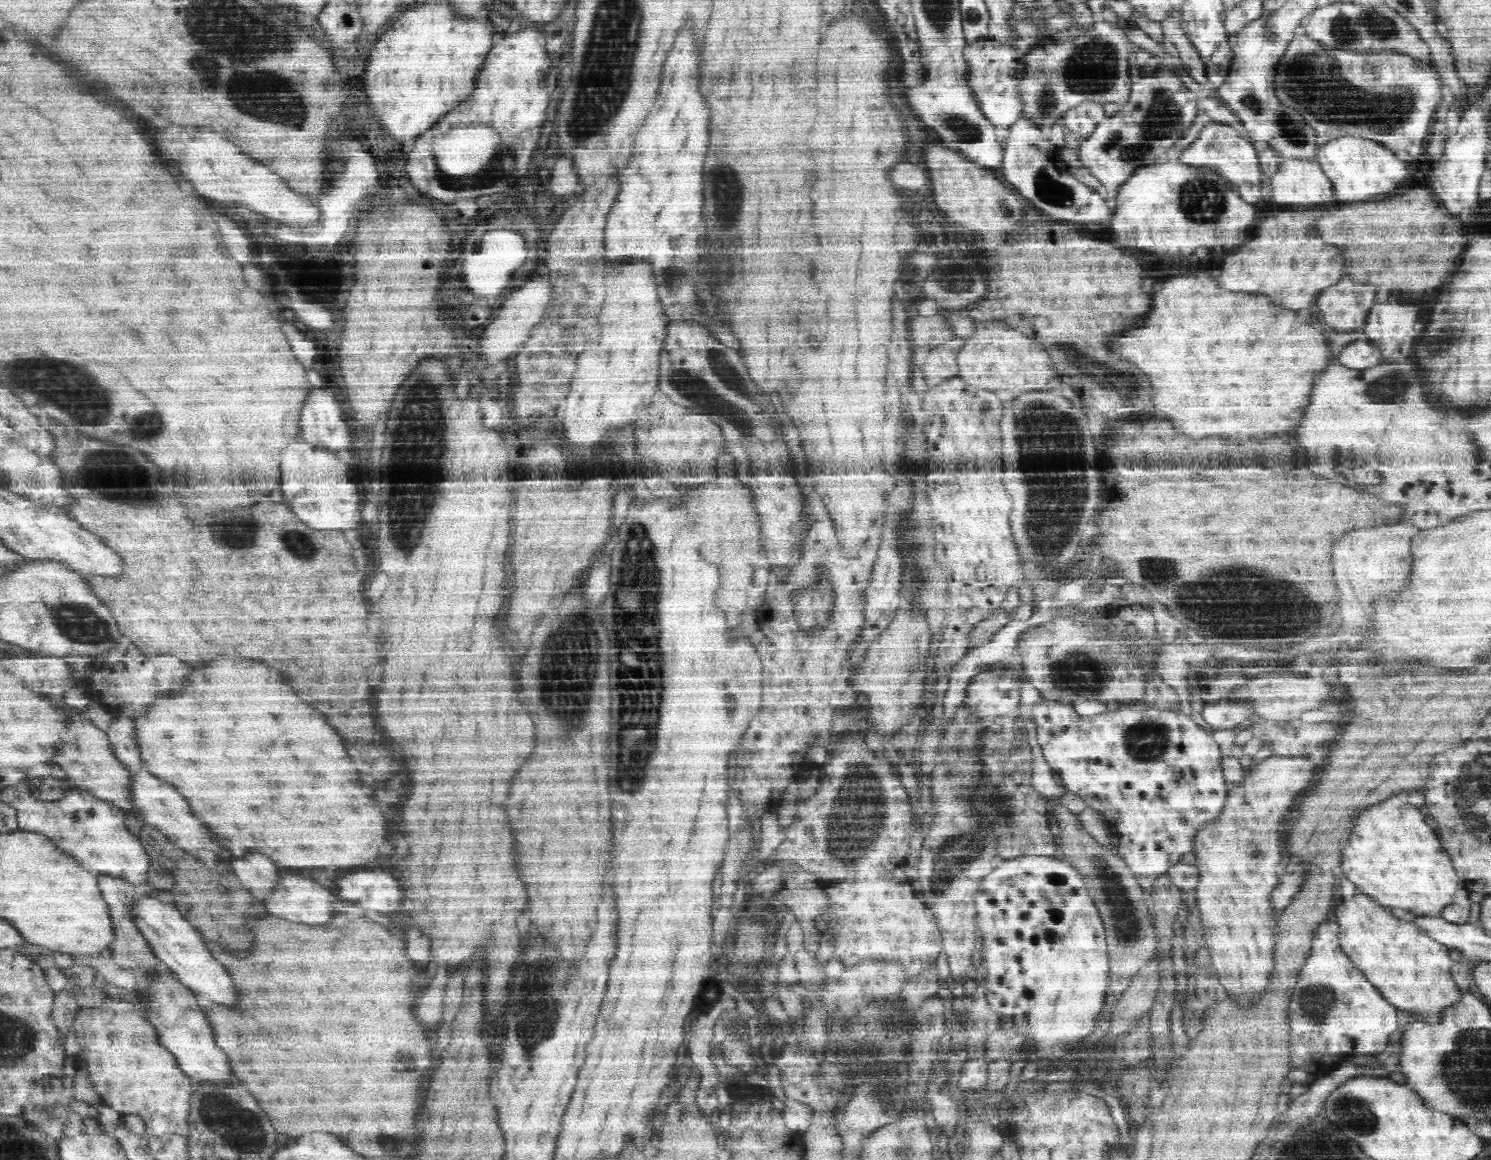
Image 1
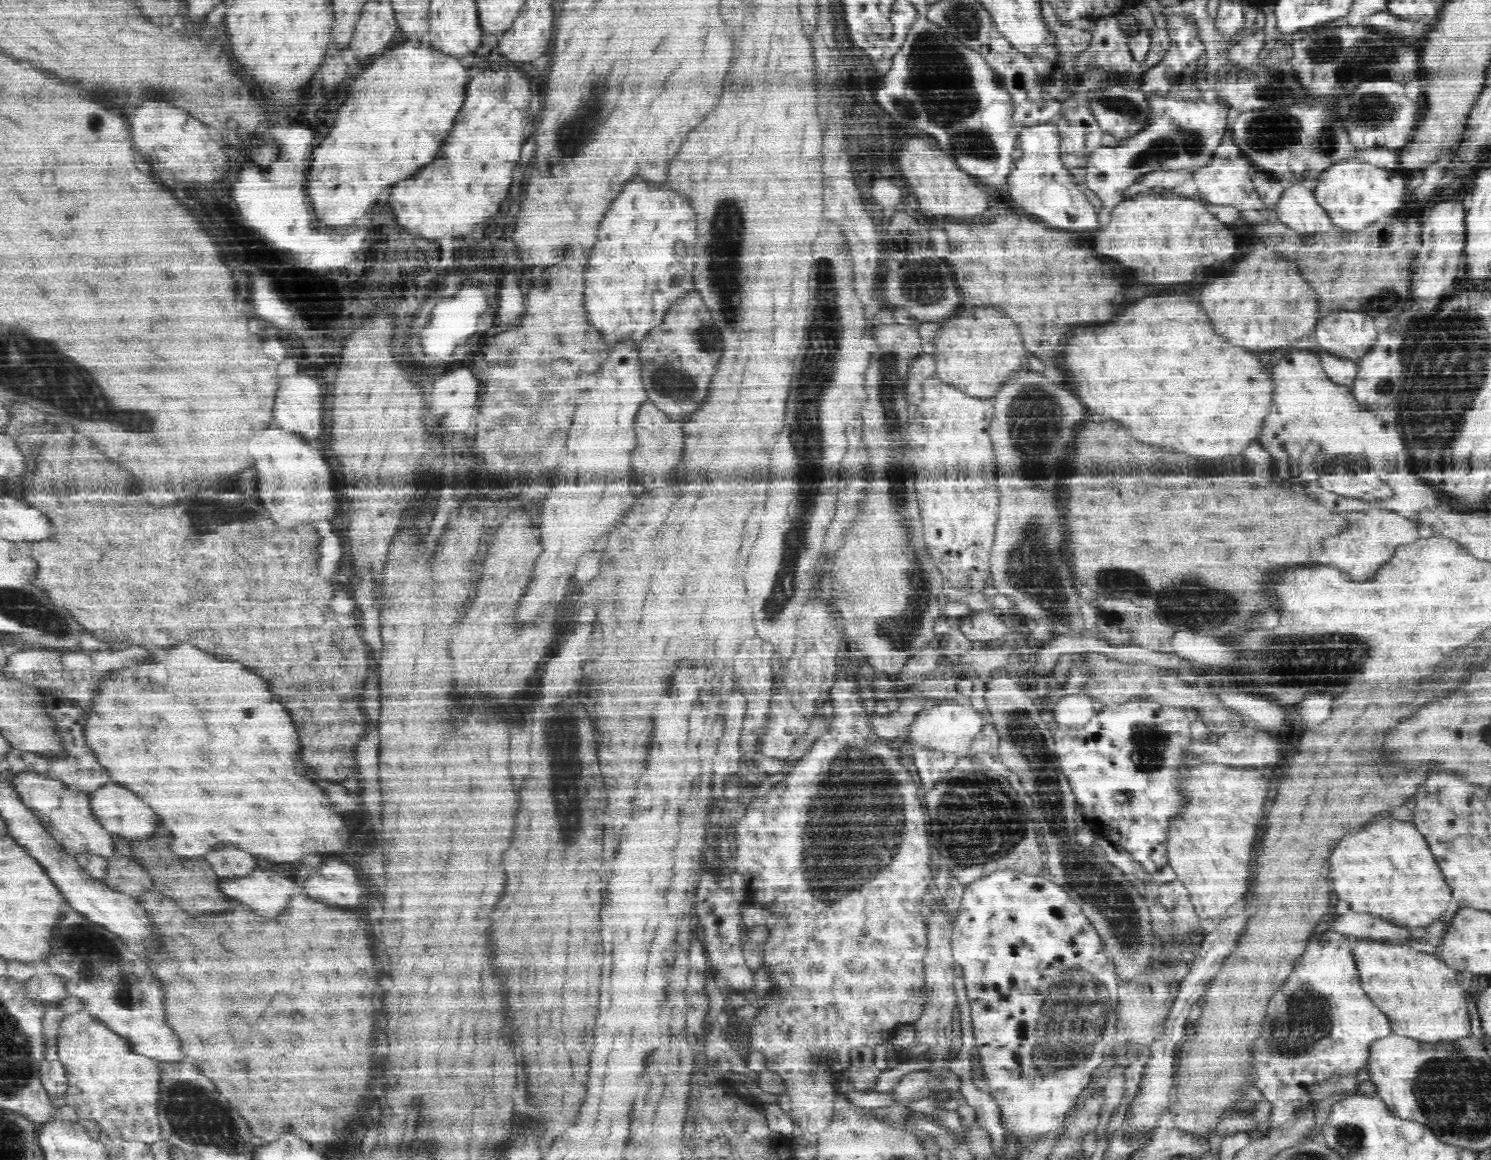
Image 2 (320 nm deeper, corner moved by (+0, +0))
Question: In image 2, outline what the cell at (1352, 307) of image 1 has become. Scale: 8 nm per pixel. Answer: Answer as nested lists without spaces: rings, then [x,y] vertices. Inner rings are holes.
[[[1354,308],[1332,309],[1316,324],[1321,350],[1359,360],[1376,344],[1374,317]]]

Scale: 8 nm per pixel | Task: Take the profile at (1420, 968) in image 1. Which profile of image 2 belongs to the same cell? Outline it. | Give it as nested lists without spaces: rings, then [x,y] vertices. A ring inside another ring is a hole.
[[[1356,936],[1351,940],[1356,968],[1365,993],[1388,1014],[1398,1035],[1424,1042],[1457,1040],[1470,1034],[1468,993],[1458,986],[1452,970],[1436,952],[1419,952],[1408,943],[1398,944]]]

